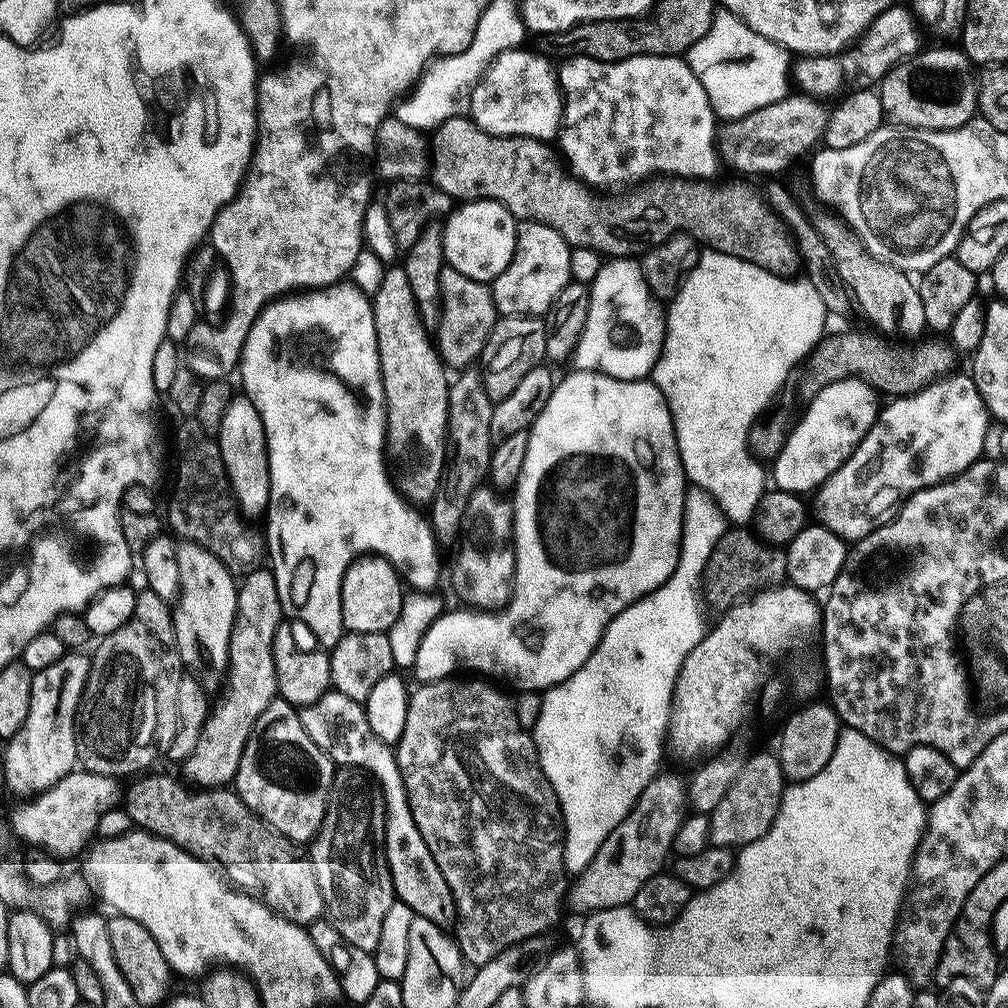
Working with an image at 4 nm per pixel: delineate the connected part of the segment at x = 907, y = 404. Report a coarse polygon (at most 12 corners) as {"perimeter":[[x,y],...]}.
{"perimeter":[[971,375],[893,404],[815,489],[815,519],[870,535],[985,455]]}

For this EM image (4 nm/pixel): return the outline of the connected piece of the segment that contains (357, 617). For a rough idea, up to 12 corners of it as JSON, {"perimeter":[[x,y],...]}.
{"perimeter":[[364,554],[344,572],[349,632],[387,632],[405,593],[391,559]]}

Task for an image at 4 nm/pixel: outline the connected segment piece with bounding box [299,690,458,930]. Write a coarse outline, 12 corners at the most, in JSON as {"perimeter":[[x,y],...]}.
{"perimeter":[[329,690],[299,709],[333,765],[382,789],[395,899],[451,929],[456,900],[418,826],[396,753],[363,703]]}

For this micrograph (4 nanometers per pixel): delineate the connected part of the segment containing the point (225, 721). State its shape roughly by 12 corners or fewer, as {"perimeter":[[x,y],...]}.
{"perimeter":[[228,664],[228,689],[182,762],[197,789],[235,781],[274,664]]}

